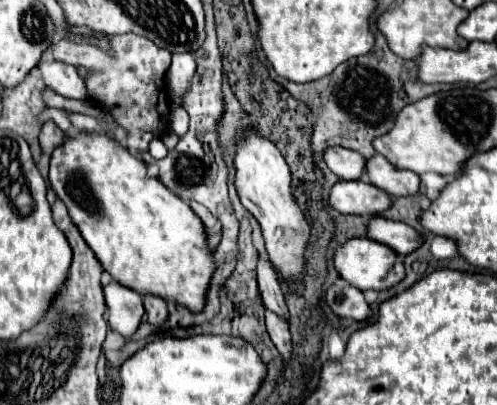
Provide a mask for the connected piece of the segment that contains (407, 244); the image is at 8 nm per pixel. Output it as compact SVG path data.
M372 216L368 222L368 238L390 246L394 252L406 256L422 244L420 234L402 222L394 222L382 216Z

